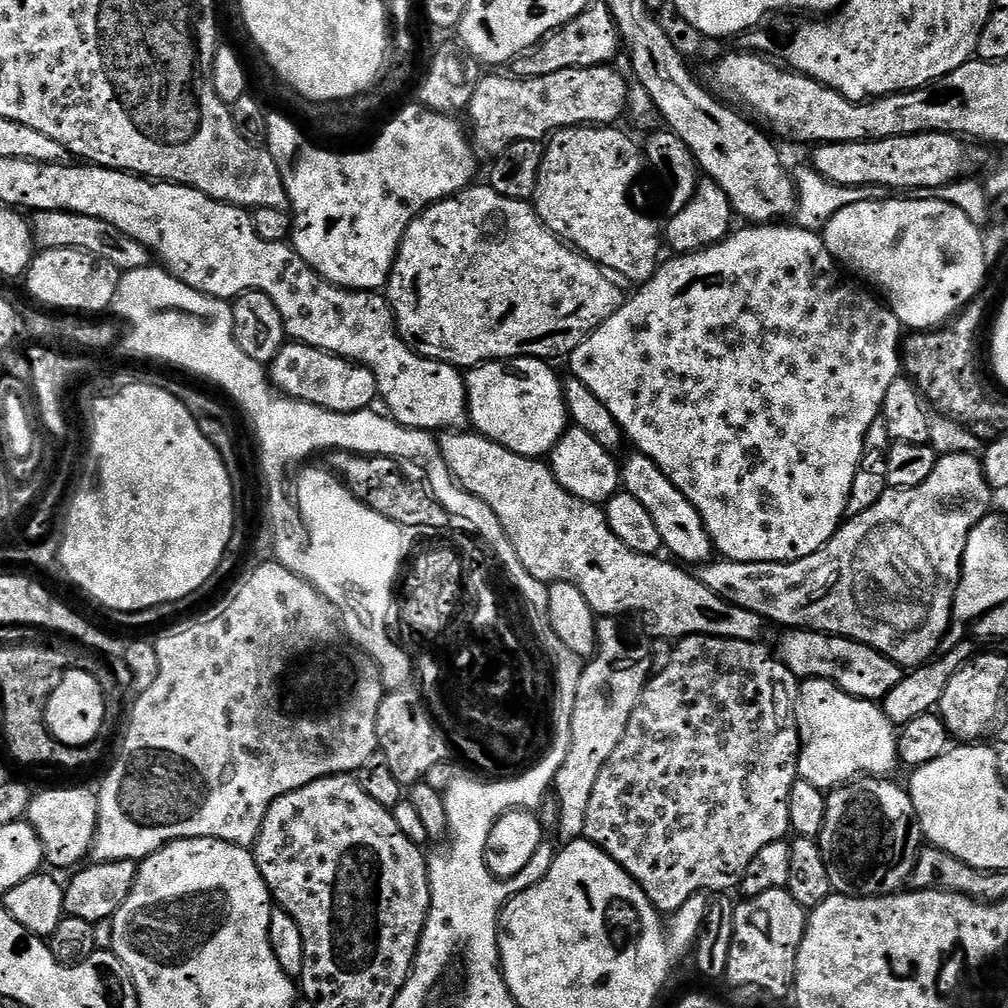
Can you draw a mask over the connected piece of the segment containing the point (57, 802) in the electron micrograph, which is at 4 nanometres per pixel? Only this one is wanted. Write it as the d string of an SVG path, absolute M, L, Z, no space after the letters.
M48 788L33 795L26 822L38 834L44 847L44 859L49 865L75 869L89 857L98 826L99 801L99 795L88 788Z

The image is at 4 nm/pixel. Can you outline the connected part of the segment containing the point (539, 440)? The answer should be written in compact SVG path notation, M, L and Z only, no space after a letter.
M518 356L507 363L489 362L467 369L468 419L471 427L519 456L547 457L570 424L568 406L564 403L564 385L561 377L556 377L555 370L548 364L551 363L539 356Z

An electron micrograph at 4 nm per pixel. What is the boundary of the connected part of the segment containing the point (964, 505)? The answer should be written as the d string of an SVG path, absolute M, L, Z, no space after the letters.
M970 453L941 455L934 466L934 474L930 474L930 478L926 478L926 482L922 482L922 486L888 488L882 494L882 498L878 498L878 502L874 502L874 506L870 506L870 510L866 510L858 517L845 519L844 523L840 525L840 529L830 538L830 542L826 546L822 546L822 550L818 550L806 558L785 564L782 562L743 564L720 558L715 562L699 565L698 575L706 586L710 586L710 590L714 590L714 594L726 598L730 603L737 604L740 608L763 616L765 621L772 623L773 620L776 624L785 624L783 627L788 630L807 628L813 632L827 632L830 636L845 636L851 640L857 640L863 644L868 644L874 650L878 650L883 656L890 657L895 664L911 670L921 664L929 663L941 651L940 643L943 642L948 627L954 624L952 603L956 587L960 581L960 567L966 550L966 542L970 538L970 530L974 530L974 526L978 526L978 522L983 516L989 515L991 508L988 507L992 504L992 495L994 495L994 489L986 478L979 455Z

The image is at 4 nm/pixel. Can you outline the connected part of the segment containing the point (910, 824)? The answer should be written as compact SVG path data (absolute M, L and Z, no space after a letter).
M864 776L849 780L827 793L826 822L822 826L818 843L826 862L826 874L830 874L833 893L842 896L892 896L905 891L910 874L914 870L916 854L922 847L920 825L916 823L916 811L911 796L892 778Z

